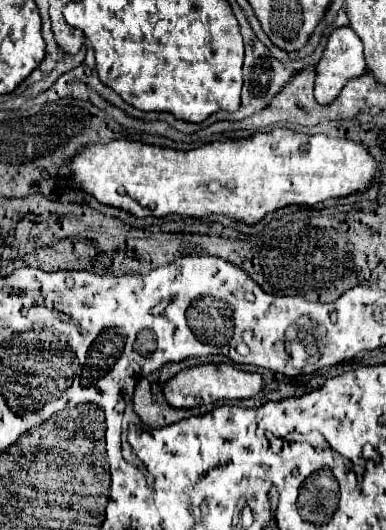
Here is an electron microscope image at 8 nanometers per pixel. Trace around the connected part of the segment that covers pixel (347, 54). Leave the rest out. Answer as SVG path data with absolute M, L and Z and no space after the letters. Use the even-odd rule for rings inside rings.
M343 26L343 28L333 30L329 34L325 52L315 68L315 72L317 72L317 76L315 76L315 100L319 104L329 104L331 98L337 98L339 90L345 86L347 80L365 74L365 70L367 68L365 68L365 58L363 58L363 44L361 44L359 36L353 32L353 28Z

